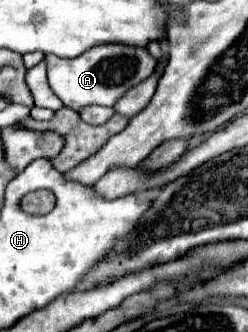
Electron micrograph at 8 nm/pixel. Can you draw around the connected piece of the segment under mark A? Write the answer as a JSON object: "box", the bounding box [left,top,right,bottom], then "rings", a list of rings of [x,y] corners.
{"box":[44,45,156,111],"rings":[[[96,45],[74,59],[60,59],[56,55],[44,57],[48,65],[48,83],[64,107],[80,111],[88,105],[114,107],[114,103],[132,87],[146,81],[156,67],[156,59],[148,51],[126,45]]]}

